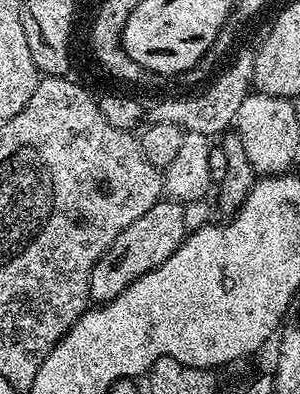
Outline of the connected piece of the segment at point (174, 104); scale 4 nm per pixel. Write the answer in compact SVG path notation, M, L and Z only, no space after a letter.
M242 53L210 86L206 93L198 93L195 97L170 97L167 101L158 101L149 106L148 117L151 122L167 121L176 123L186 133L199 133L208 138L221 135L237 122L240 103L250 96L254 79L254 53Z

